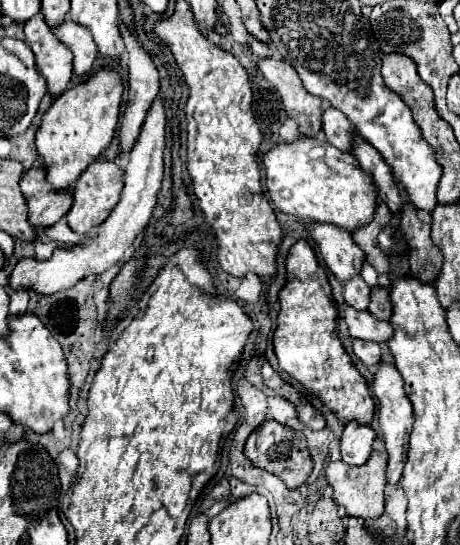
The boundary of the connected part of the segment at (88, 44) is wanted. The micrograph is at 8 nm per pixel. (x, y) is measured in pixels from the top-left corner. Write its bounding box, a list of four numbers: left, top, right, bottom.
[53,22,97,76]

